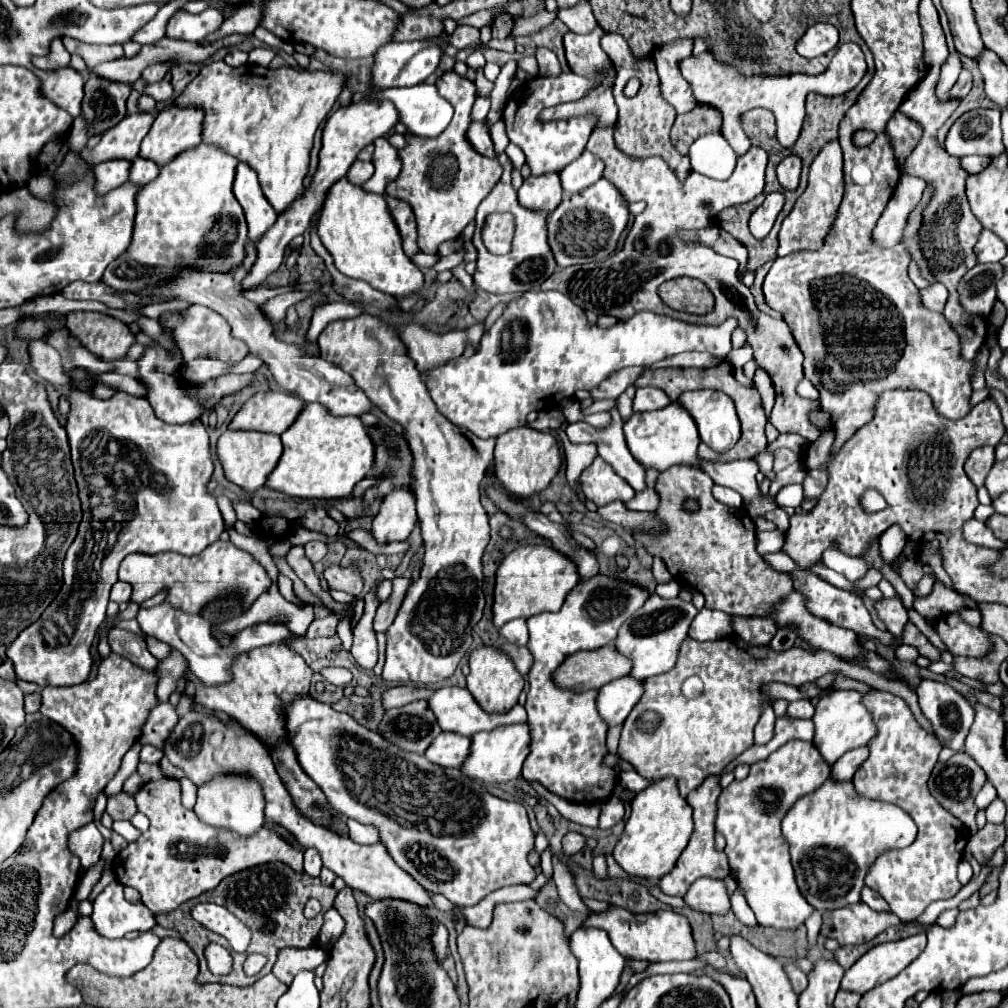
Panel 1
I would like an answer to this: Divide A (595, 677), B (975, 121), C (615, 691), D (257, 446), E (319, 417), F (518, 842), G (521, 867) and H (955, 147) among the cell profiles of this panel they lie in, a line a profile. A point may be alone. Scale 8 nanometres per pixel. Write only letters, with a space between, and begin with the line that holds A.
A
B H
C
D
E
F G

